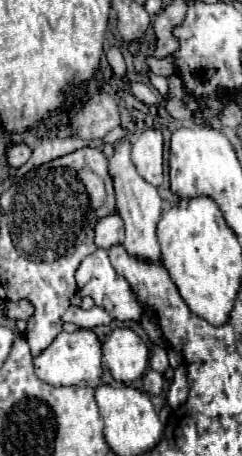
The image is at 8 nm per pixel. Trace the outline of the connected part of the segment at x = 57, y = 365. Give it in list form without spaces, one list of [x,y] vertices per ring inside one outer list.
[[[80,328],[72,334],[60,332],[56,340],[34,358],[36,376],[52,386],[88,386],[98,388],[102,378],[102,344],[92,330]]]

